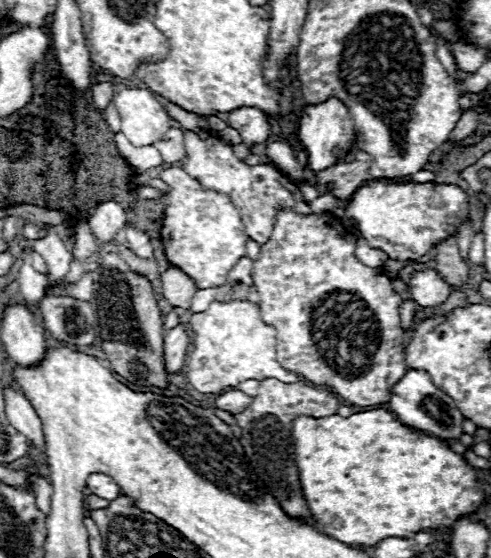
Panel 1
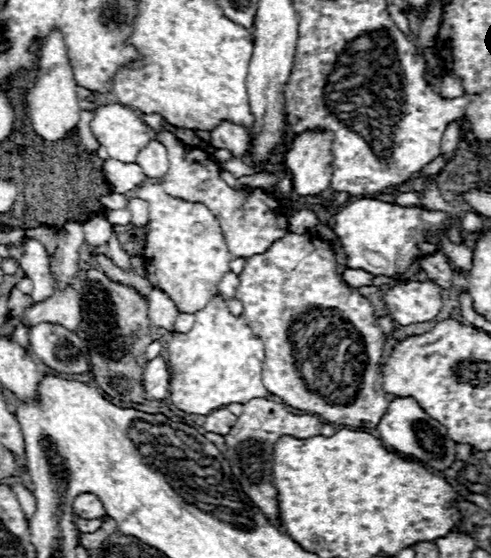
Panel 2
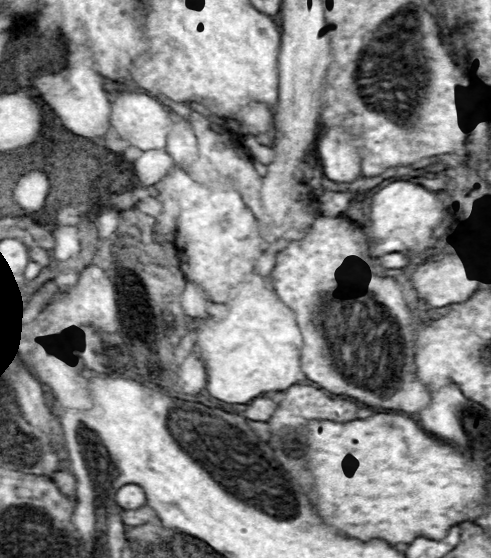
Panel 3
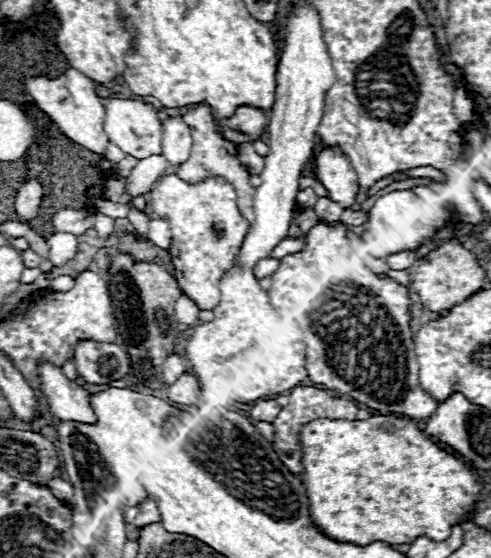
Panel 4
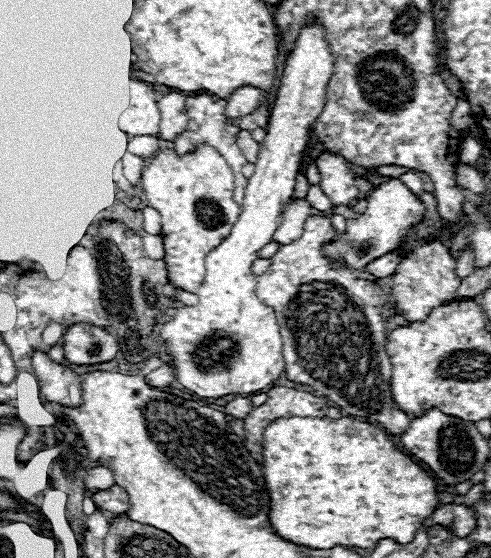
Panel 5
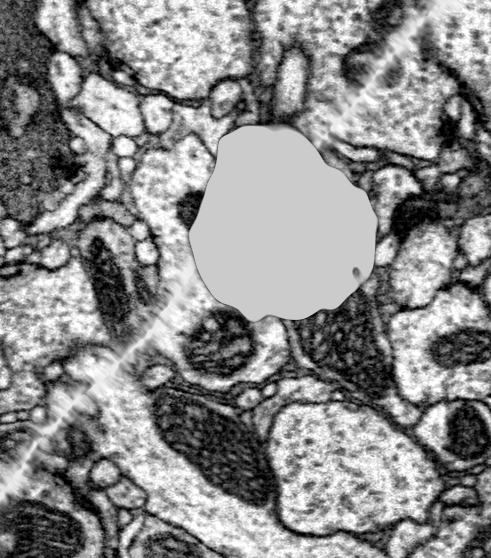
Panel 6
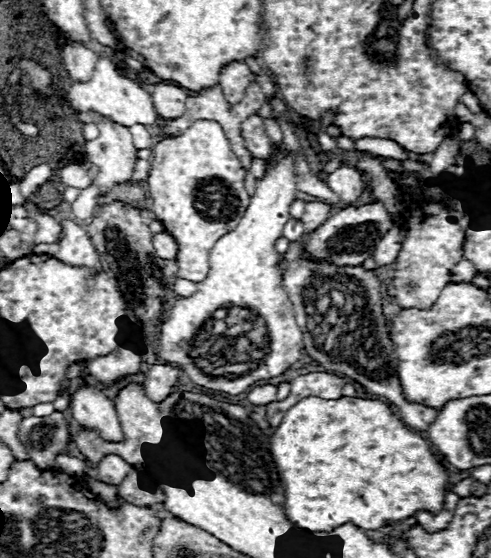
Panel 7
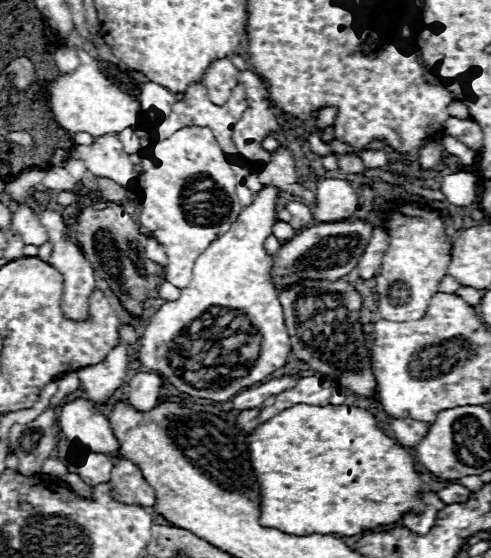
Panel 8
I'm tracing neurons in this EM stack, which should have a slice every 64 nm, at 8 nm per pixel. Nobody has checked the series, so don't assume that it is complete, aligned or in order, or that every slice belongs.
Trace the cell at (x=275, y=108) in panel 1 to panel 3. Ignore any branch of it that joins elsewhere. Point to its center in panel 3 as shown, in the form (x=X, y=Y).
(x=208, y=45)

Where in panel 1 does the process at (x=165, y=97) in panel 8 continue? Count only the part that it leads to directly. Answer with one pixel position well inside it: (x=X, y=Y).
(x=172, y=148)

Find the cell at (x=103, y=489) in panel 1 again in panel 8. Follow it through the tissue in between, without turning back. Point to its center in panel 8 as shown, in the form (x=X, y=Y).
(x=94, y=469)

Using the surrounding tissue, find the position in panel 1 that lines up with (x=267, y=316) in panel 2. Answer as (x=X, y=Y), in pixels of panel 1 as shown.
(x=282, y=295)

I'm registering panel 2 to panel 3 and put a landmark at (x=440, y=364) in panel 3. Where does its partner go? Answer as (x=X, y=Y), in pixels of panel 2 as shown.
(x=403, y=382)

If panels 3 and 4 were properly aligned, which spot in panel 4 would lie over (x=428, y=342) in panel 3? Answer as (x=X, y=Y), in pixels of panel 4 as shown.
(x=430, y=344)

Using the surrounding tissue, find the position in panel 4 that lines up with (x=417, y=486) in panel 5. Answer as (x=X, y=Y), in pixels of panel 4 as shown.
(x=450, y=479)

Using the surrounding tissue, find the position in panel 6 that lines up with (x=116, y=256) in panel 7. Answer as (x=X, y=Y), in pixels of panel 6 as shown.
(x=99, y=264)

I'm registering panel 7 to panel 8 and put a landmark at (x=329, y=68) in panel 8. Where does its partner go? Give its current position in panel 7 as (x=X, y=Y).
(x=339, y=61)

